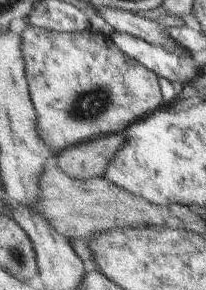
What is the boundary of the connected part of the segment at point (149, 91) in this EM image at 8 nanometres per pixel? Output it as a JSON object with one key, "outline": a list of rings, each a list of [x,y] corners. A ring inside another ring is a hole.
{"outline":[[[30,22],[23,32],[24,36],[24,52],[27,54],[27,72],[28,79],[30,80],[30,89],[32,92],[32,99],[35,101],[39,116],[40,116],[40,129],[44,139],[57,151],[61,152],[69,147],[76,146],[76,144],[89,142],[93,139],[107,135],[123,134],[125,130],[133,123],[145,118],[153,111],[157,111],[165,106],[163,97],[161,95],[161,88],[156,73],[152,69],[148,69],[142,65],[140,61],[136,61],[128,54],[126,54],[112,39],[111,36],[103,35],[96,32],[92,28],[82,33],[62,33],[61,31],[52,31],[39,25],[34,25]]]}

